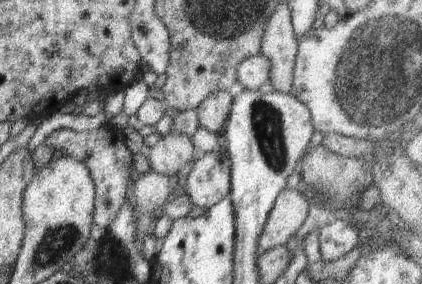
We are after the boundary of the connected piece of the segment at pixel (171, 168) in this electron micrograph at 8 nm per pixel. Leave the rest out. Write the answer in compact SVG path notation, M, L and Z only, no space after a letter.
M173 134L162 136L155 146L145 150L152 170L163 176L173 176L194 158L194 146L189 136Z

